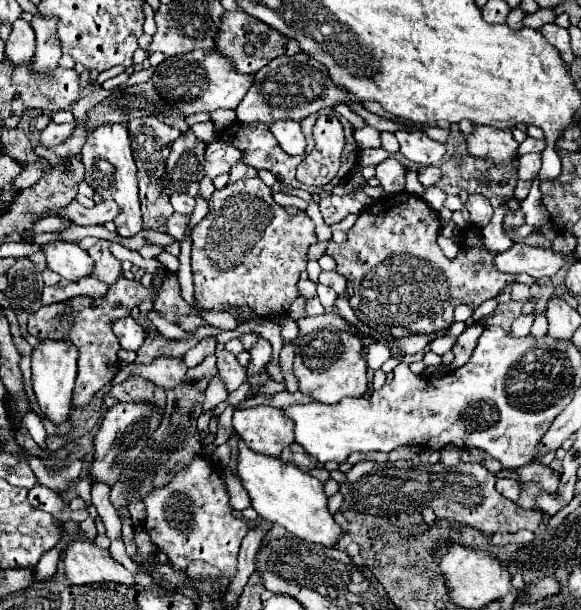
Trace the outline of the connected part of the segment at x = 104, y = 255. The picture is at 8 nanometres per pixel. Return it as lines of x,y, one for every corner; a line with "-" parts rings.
97,241
91,249
89,255
95,259
95,269
93,269
93,277
105,281
107,285
113,285
115,279
119,279
119,275
123,273
121,269
121,261
115,259
109,251
109,241

